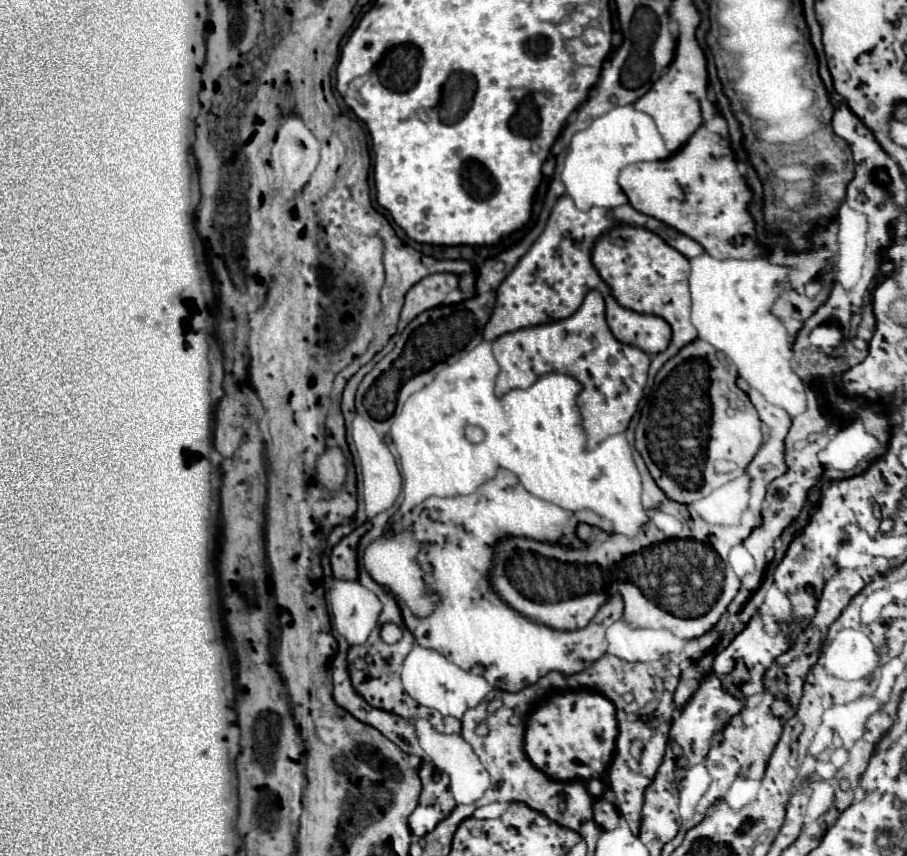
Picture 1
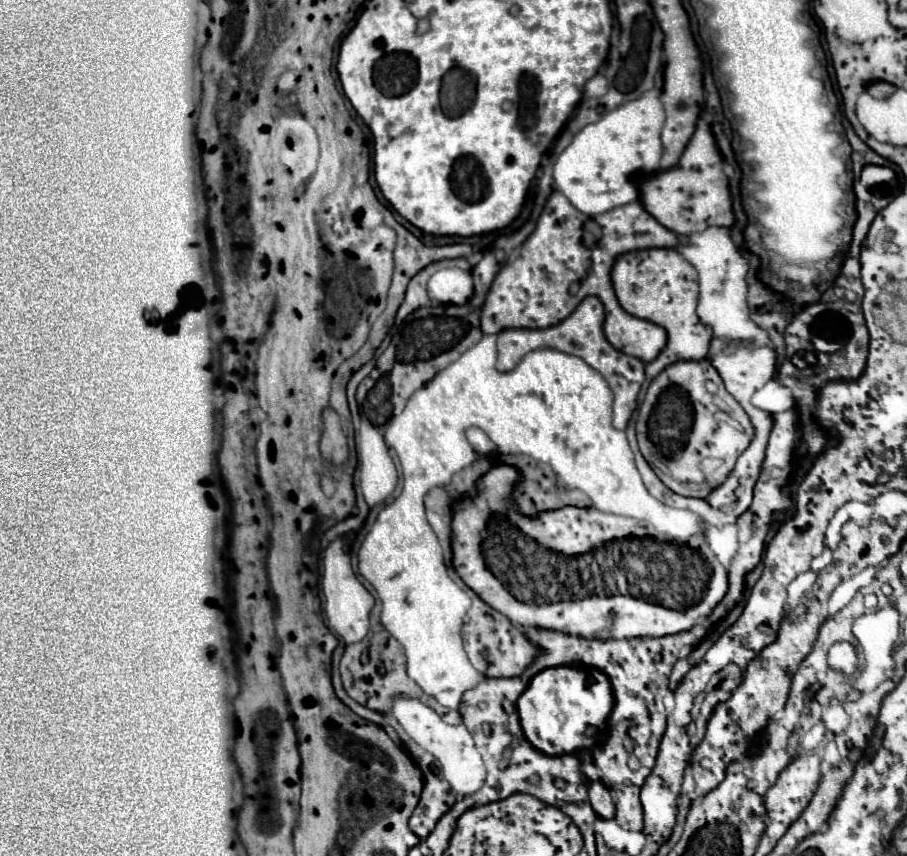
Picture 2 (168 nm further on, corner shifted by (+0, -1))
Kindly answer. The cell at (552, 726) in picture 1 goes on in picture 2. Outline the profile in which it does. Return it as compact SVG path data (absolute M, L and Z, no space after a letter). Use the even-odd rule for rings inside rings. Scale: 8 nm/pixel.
M554 667L538 673L528 689L516 701L520 723L526 739L544 755L562 757L594 747L594 739L586 737L586 727L608 727L608 715L614 707L612 687L606 675L592 667Z

